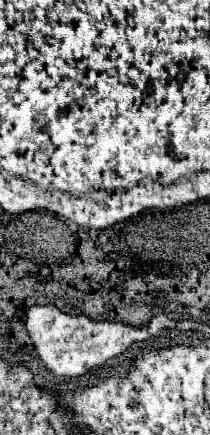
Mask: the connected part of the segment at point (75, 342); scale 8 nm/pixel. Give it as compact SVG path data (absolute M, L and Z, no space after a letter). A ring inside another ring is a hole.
M54 304L30 306L26 310L26 328L30 332L32 346L36 348L46 368L60 378L76 378L76 376L82 376L82 370L104 366L110 358L128 350L130 344L146 340L154 334L150 324L134 328L130 324L122 324L114 320L96 322L96 320L90 320L88 316L64 314Z

